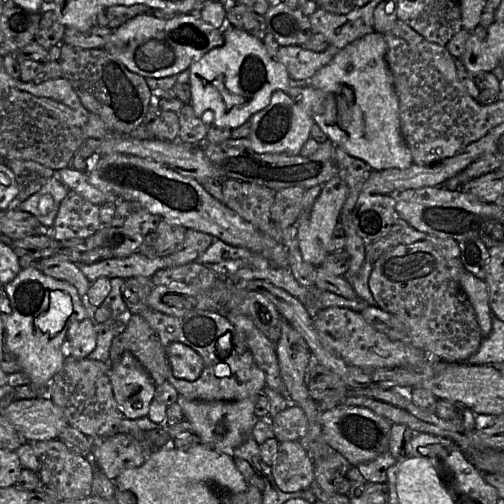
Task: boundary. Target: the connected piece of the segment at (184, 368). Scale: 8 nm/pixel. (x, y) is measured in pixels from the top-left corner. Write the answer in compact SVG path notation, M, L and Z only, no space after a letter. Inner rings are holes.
M174 342L167 348L167 363L175 377L187 381L195 381L203 371L201 356L180 342Z

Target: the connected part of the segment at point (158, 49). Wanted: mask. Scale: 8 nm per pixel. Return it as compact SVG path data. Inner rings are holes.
M196 11L173 15L168 19L153 17L147 12L113 29L103 50L144 78L165 78L188 70L194 61L209 50L221 46L223 41L223 30L204 22ZM201 33L203 41L196 40L197 34Z

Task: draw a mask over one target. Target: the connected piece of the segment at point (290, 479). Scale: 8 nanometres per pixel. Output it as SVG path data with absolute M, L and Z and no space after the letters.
M283 441L271 470L274 481L283 492L293 493L309 489L314 482L314 464L300 441Z

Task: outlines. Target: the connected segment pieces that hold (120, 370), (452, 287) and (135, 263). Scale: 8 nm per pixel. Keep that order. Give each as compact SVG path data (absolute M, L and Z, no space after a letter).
M129 350L116 363L110 364L113 394L124 417L147 417L156 393L156 386L149 374Z
M426 240L401 243L383 253L374 263L368 285L376 306L399 318L405 327L407 341L435 360L465 363L483 340L475 311L460 284L465 269L460 258L446 258Z
M140 252L126 258L108 258L94 264L75 263L84 273L87 279L93 283L100 277L108 279L142 276L152 278L152 276L170 261L169 256L148 258Z

